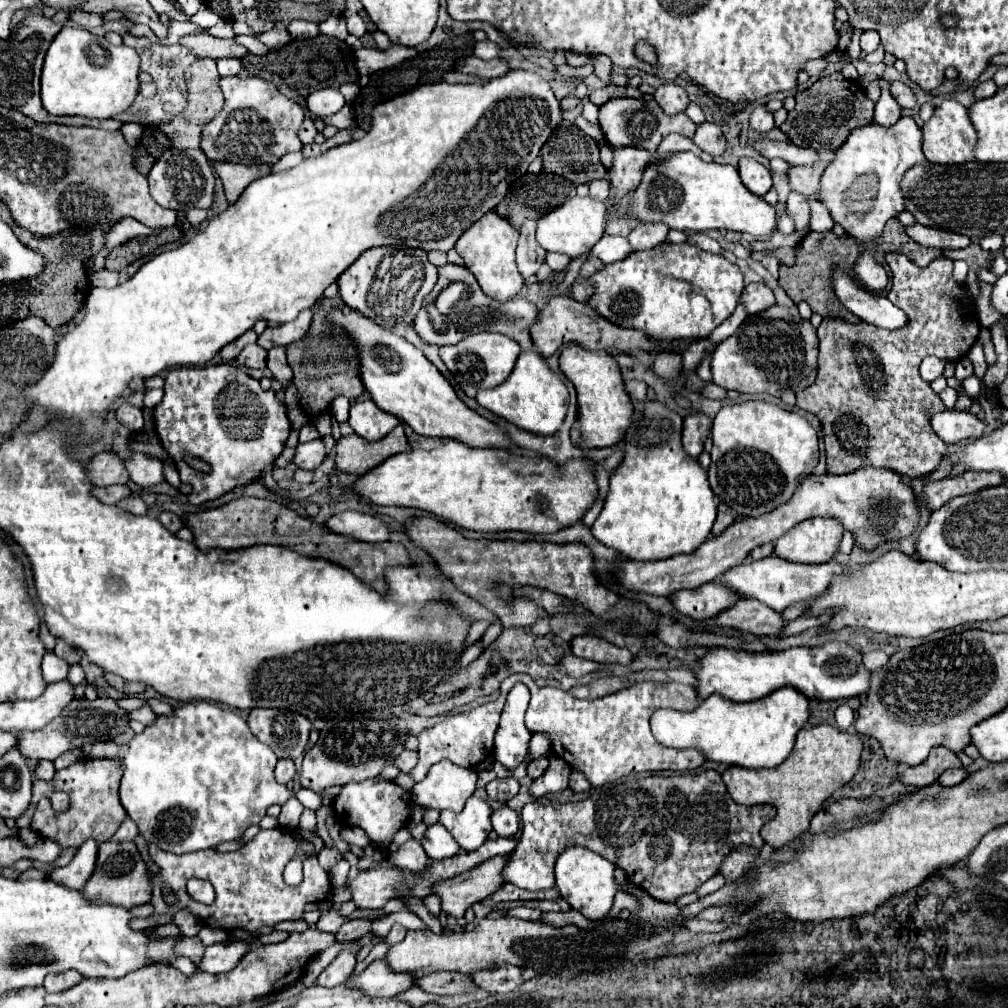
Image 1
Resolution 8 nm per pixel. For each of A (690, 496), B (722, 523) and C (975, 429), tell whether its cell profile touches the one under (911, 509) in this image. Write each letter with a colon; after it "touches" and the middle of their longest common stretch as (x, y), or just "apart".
A: touches (668, 557)
B: touches (724, 529)
C: apart

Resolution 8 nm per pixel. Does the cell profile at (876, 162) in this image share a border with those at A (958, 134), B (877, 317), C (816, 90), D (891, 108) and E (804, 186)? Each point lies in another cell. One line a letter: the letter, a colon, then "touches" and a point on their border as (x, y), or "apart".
A: touches (922, 144)
B: touches (862, 283)
C: touches (849, 134)
D: touches (888, 125)
E: touches (822, 175)

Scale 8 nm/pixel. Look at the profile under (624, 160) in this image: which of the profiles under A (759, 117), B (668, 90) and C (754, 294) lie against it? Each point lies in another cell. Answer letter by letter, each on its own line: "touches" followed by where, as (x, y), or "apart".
A: apart
B: apart
C: apart

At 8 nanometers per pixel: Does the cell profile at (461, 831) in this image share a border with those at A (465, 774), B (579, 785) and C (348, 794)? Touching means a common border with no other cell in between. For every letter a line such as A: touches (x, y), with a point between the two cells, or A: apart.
A: touches (458, 811)
B: apart
C: apart

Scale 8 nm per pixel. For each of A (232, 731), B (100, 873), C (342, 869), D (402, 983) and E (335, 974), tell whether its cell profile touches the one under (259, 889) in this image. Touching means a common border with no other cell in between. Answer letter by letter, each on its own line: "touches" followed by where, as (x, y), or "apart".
A: touches (178, 853)
B: touches (152, 888)
C: touches (330, 878)
D: apart
E: apart

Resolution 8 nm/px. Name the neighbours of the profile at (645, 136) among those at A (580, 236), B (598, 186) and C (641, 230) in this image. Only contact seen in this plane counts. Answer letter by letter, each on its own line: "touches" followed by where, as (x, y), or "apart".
A: apart
B: apart
C: apart

